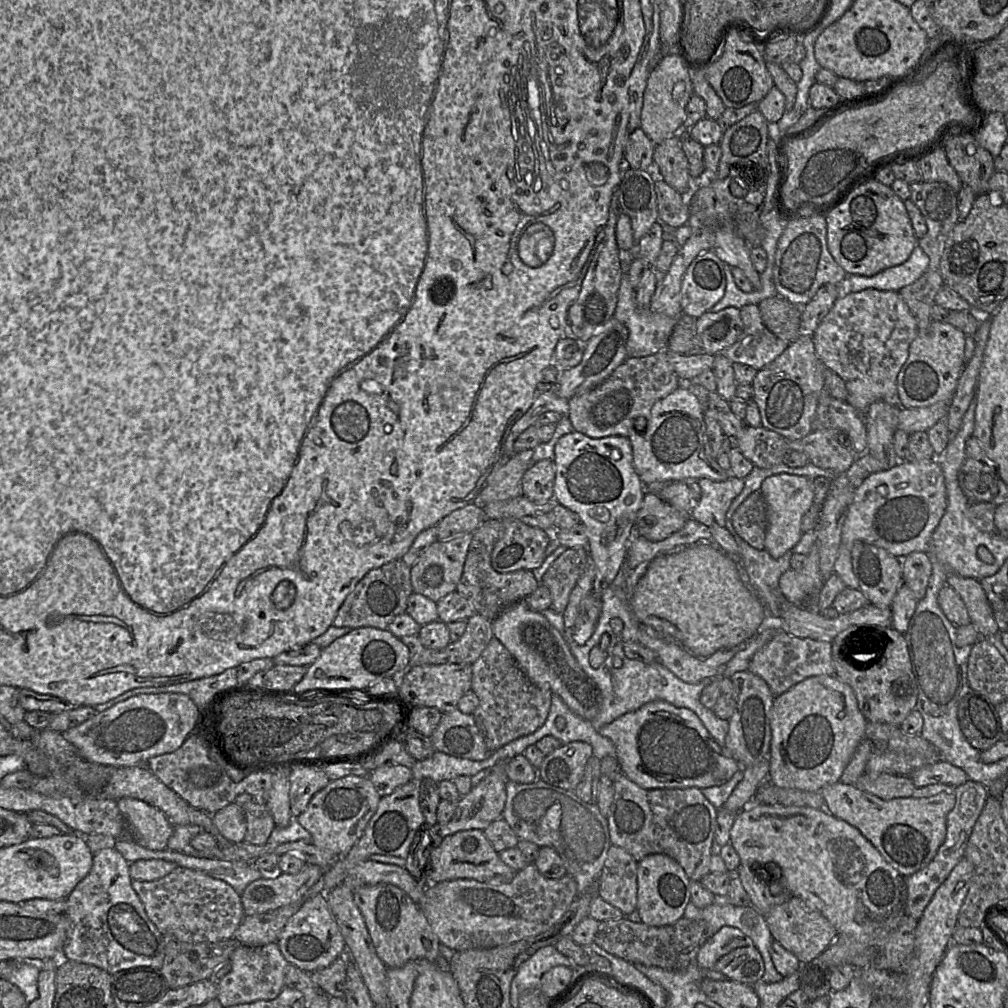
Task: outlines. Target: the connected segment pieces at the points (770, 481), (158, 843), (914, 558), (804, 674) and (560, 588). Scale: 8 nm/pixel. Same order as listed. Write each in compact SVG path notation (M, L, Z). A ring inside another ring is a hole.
M776 474L763 480L760 492L767 506L765 550L778 559L792 550L801 539L802 518L811 508L814 498L812 480L804 476Z
M121 798L117 804L125 819L126 838L153 851L167 848L174 826L161 810L134 798Z
M912 552L900 559L902 562L902 576L917 601L924 598L932 576L932 562L925 552Z
M781 629L767 644L754 654L748 671L763 678L773 696L777 697L808 677L834 675L832 643L826 639L793 636Z
M567 548L543 576L540 584L549 589L551 608L557 613L565 612L571 592L584 573L588 559L586 548Z

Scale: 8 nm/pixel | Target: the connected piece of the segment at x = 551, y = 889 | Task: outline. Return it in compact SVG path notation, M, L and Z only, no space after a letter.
M534 863L517 871L512 881L503 884L479 882L474 879L456 879L429 883L419 907L425 914L434 934L442 945L454 951L492 948L535 936L554 926L578 896L577 883L566 874L558 879L544 877Z

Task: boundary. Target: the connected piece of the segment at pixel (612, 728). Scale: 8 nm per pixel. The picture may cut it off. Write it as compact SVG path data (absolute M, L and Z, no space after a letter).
M657 700L628 712L597 730L609 738L616 748L622 773L644 789L691 788L720 786L729 781L742 766L719 745L705 728L700 718L688 708L678 708L666 701Z

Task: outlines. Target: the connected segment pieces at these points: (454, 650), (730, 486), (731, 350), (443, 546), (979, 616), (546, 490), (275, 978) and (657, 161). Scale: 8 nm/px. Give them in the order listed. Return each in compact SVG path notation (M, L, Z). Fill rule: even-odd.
M476 613L467 620L464 634L443 649L423 649L410 654L409 667L429 664L472 665L493 638L492 621Z
M730 476L724 481L708 478L697 480L701 497L693 504L690 515L707 527L725 527L726 513L732 501L742 492L744 479Z
M745 305L740 308L743 331L739 339L721 354L732 363L741 363L760 370L771 363L791 344L772 333L764 324L759 306Z
M466 533L451 539L438 540L425 548L411 566L413 591L424 595L435 603L447 594L456 591L472 538L473 533Z
M950 574L947 577L947 585L953 588L964 601L971 624L981 637L993 636L1000 631L979 580Z
M540 460L531 465L522 477L523 495L534 503L554 500L555 464Z
M277 943L264 946L239 946L230 956L231 970L217 981L217 997L223 1007L275 999L285 987L285 970L290 964Z
M678 134L655 144L653 164L652 171L659 173L661 179L680 193L689 205L696 180L689 174L688 161Z

